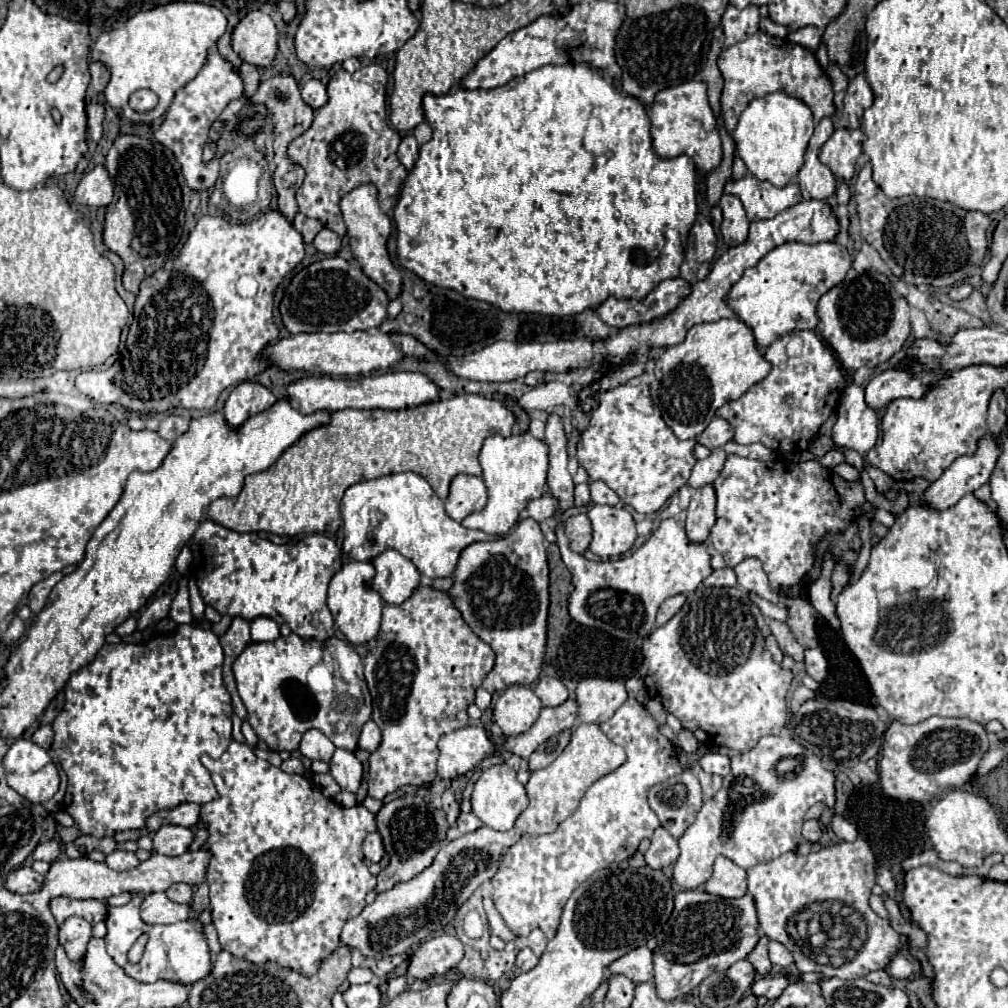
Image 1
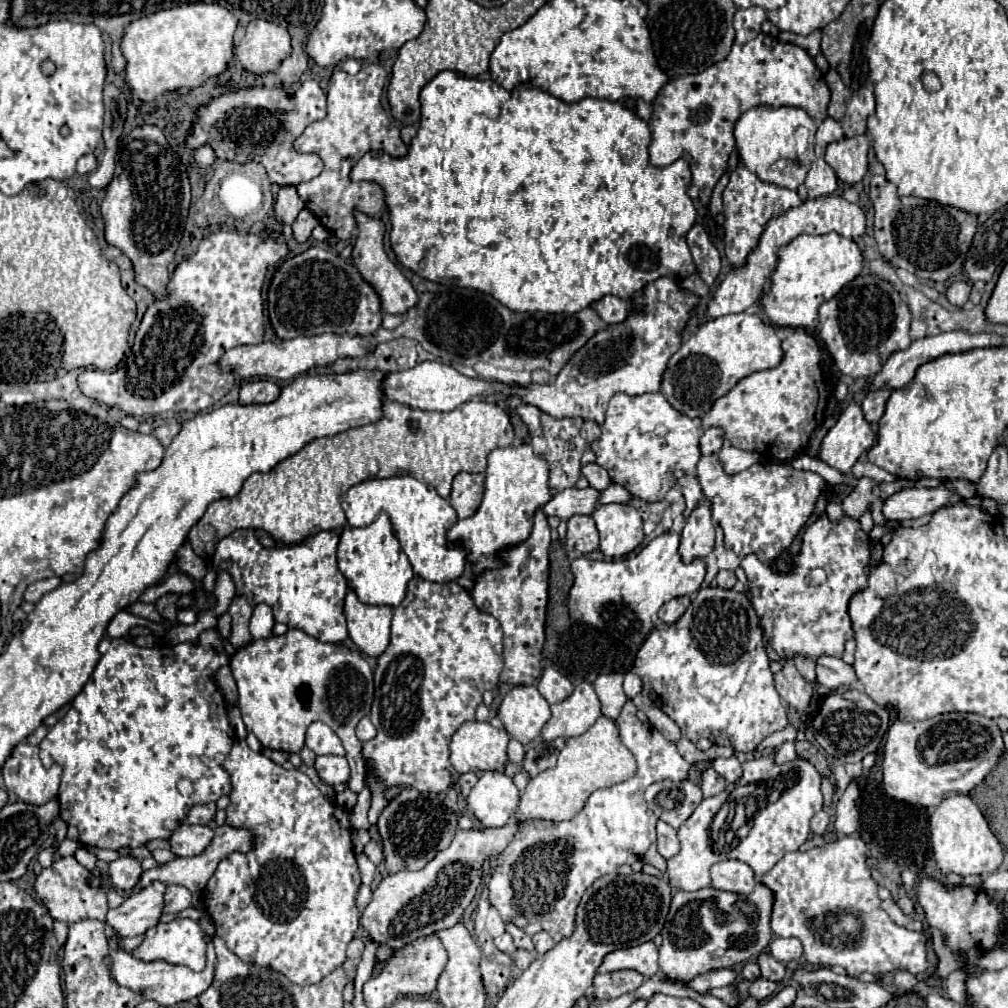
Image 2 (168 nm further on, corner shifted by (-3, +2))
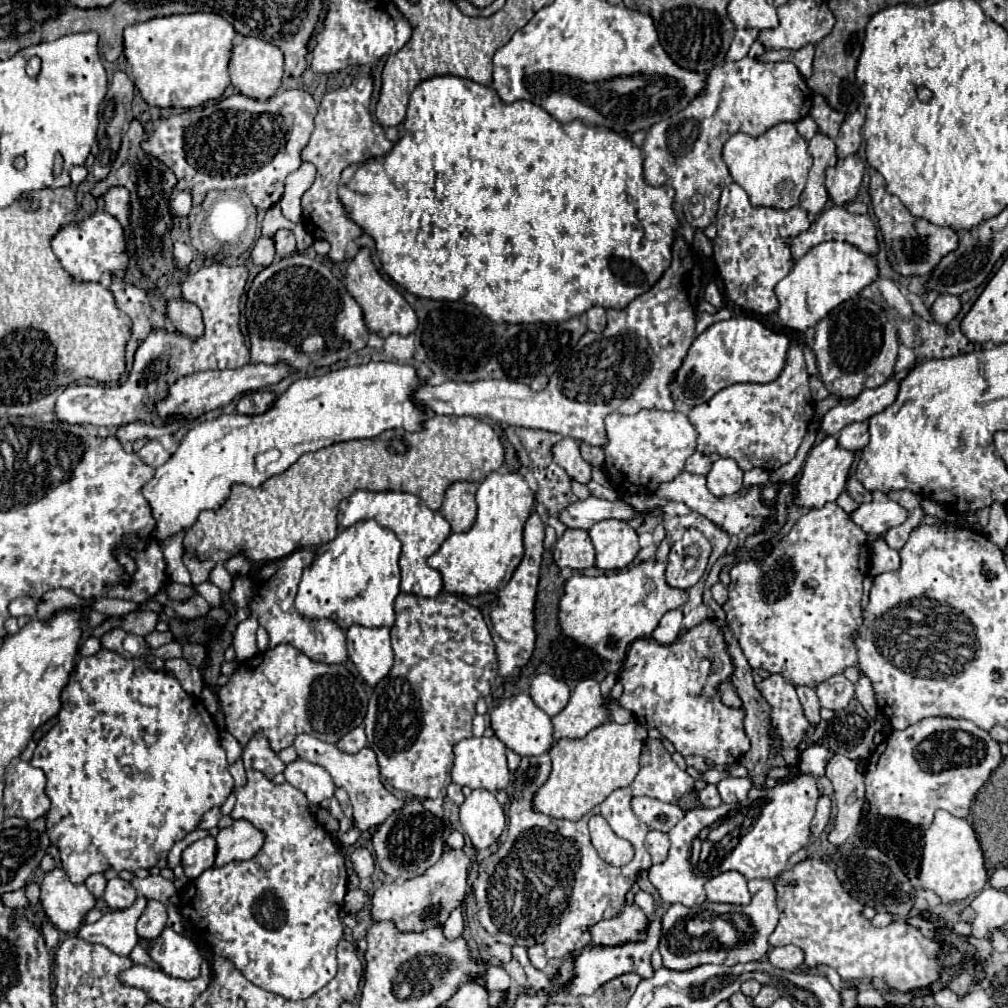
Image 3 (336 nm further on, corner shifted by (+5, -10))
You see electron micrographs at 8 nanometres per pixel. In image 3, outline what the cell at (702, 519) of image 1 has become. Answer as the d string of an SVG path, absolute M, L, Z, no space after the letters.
M694 527L684 531L684 537L676 541L670 549L670 563L666 565L666 581L678 589L690 589L702 577L708 557L710 541Z

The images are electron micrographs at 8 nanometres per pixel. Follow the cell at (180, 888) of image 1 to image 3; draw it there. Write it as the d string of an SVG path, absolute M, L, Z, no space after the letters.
M148 901L142 917L138 919L136 931L142 939L150 941L154 937L158 937L162 933L162 929L166 927L168 921L168 913L166 913L166 905L162 901Z

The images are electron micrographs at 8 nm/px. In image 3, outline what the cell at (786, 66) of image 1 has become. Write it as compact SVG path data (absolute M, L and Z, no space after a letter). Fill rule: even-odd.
M744 57L734 63L726 61L716 65L708 73L704 89L684 111L648 129L642 145L644 179L654 187L674 187L674 199L682 203L686 221L692 227L704 229L714 223L718 197L728 175L728 167L722 161L722 147L728 137L740 129L748 129L748 135L758 137L782 121L800 121L810 113L812 98L806 80L800 77L796 65L790 61L764 63L760 59ZM696 205L702 209L696 211Z

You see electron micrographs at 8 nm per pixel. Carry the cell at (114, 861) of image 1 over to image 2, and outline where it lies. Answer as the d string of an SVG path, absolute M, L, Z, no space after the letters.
M124 857L110 863L110 881L116 891L128 893L138 885L138 877L142 875L142 867L138 859Z

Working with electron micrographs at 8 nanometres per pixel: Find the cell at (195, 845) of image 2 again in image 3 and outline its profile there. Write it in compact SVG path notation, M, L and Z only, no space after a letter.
M204 837L204 839L194 841L182 851L180 865L184 867L184 873L188 875L188 879L196 879L202 871L214 865L214 855L216 855L214 837Z

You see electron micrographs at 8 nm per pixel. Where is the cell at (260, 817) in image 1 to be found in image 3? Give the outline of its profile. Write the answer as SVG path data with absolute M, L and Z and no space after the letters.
M246 769L246 785L236 787L236 805L230 813L234 821L246 819L260 829L266 839L250 861L232 861L220 869L206 869L180 897L180 913L194 923L212 951L228 961L254 985L298 1001L320 991L334 979L336 947L344 933L340 919L348 877L344 857L332 835L314 819L306 795L290 783L276 785L264 773Z

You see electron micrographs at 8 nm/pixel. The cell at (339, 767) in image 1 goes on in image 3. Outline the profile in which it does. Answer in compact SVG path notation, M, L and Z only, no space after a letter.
M296 759L294 763L286 765L283 774L290 785L306 793L312 805L322 805L334 795L336 785L330 773L326 773L326 769L322 769L320 765Z

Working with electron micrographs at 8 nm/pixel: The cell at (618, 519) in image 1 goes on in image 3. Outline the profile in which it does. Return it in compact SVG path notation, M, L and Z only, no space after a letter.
M604 519L588 533L596 549L596 567L604 571L630 565L640 551L638 535L626 521Z

